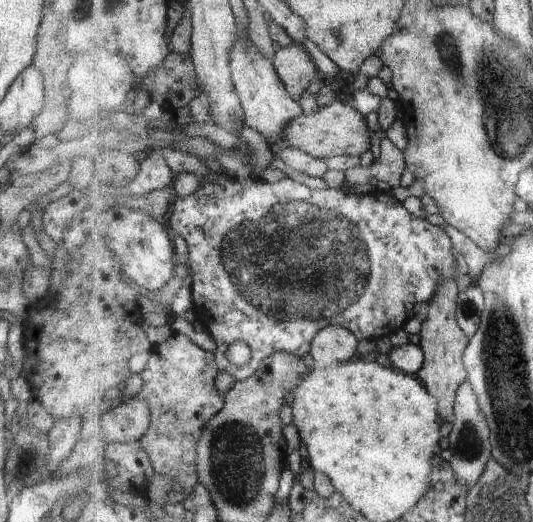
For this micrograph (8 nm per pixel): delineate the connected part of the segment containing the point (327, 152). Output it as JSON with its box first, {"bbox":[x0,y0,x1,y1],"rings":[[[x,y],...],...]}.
{"bbox":[285,100,372,159],"rings":[[[340,100],[321,107],[314,114],[299,116],[285,132],[285,143],[321,159],[337,156],[364,156],[372,146],[372,136],[366,124],[366,117],[356,106],[349,106]]]}

